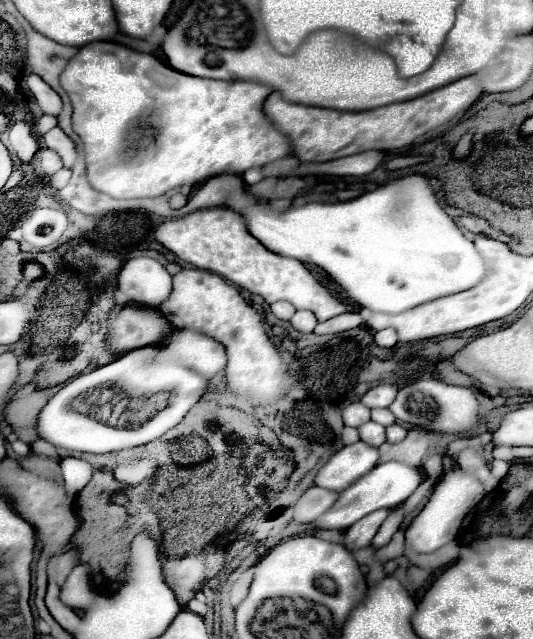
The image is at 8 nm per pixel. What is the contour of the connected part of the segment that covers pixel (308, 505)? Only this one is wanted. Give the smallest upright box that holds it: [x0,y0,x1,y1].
[295,488,339,522]

